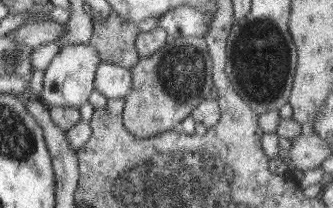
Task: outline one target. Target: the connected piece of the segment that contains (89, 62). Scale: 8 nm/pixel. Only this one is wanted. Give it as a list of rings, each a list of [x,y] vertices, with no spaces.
[[[73,44],[64,46],[54,56],[49,67],[44,71],[43,89],[40,100],[47,106],[81,107],[88,102],[90,94],[95,90],[95,71],[103,63],[97,50],[87,44]]]

